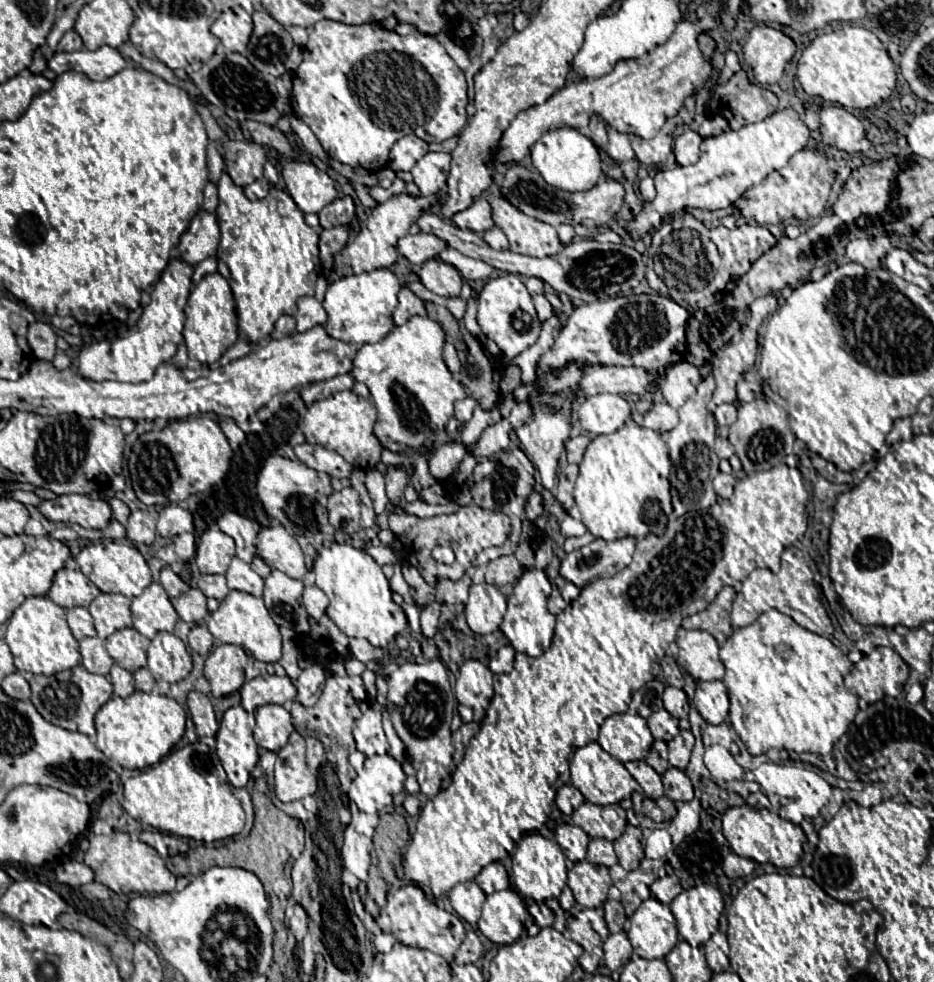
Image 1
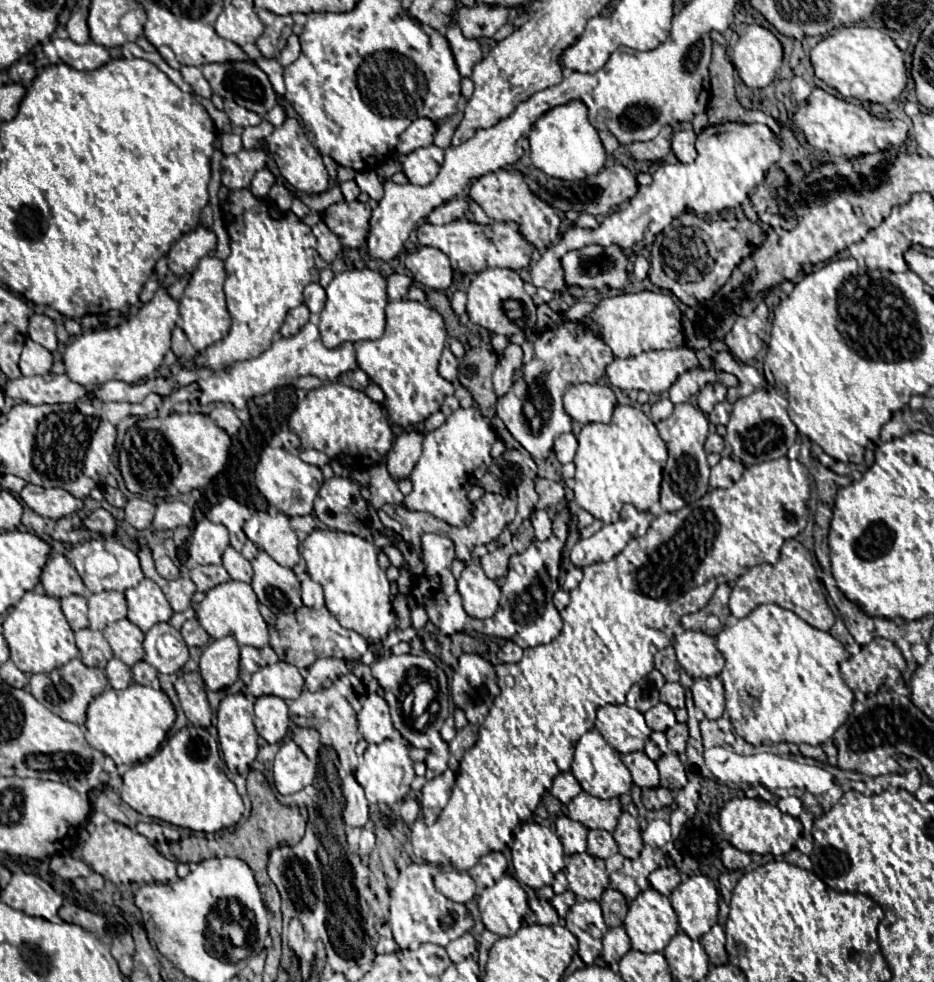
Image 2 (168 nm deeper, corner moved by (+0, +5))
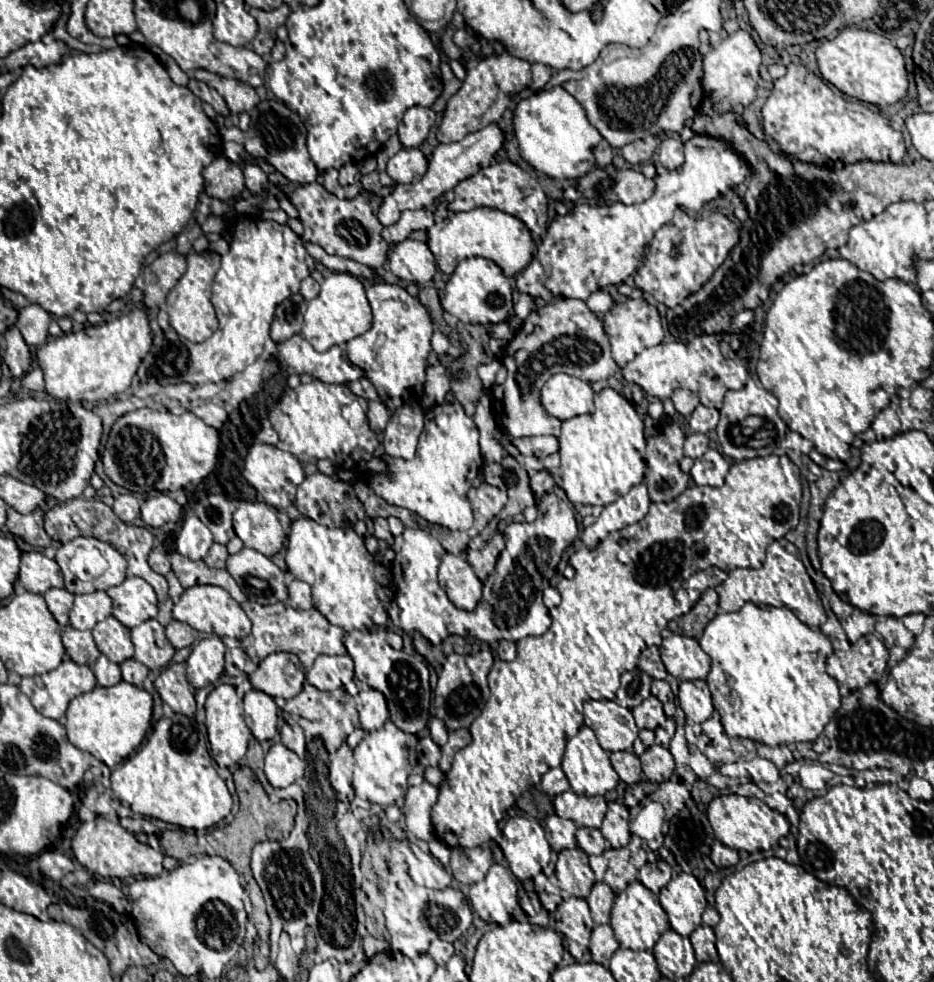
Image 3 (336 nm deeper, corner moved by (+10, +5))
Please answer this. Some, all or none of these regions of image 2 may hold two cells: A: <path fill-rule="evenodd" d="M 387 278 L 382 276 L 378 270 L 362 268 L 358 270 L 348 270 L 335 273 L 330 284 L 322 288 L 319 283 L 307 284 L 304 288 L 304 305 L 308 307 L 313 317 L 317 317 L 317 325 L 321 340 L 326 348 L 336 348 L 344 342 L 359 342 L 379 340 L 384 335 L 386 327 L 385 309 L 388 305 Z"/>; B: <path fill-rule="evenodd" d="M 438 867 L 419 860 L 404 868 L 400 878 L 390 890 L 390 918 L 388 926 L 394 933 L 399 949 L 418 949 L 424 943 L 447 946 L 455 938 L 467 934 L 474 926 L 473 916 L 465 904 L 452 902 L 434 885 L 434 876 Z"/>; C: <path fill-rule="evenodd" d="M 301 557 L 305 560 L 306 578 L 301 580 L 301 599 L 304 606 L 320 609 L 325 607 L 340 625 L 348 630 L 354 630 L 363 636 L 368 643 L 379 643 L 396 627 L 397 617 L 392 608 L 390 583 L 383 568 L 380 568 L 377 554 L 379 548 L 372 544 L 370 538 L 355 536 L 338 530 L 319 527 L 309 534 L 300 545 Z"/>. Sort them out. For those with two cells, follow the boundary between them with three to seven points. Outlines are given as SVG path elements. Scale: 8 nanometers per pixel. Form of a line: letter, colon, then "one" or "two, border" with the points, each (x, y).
A: two, border (325, 288), (326, 299), (318, 316)
B: one
C: two, border (306, 576), (310, 577), (322, 588), (325, 606)

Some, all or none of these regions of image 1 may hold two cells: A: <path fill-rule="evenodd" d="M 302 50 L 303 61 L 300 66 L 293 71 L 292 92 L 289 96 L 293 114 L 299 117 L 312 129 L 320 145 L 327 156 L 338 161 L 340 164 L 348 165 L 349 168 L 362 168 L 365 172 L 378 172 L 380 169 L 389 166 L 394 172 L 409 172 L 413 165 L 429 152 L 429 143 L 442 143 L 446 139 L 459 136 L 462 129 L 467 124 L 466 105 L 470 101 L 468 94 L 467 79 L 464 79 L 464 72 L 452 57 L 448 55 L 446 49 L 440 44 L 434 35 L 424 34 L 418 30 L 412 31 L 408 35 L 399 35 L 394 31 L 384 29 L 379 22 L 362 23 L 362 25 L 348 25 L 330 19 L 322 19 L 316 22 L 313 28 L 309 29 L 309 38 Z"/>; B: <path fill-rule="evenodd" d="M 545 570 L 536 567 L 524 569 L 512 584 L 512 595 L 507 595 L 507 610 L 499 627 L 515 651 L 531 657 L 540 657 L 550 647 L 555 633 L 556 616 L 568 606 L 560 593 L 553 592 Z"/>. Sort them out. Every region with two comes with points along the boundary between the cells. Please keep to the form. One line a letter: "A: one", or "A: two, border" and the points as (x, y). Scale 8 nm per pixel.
A: two, border (428, 144), (413, 132), (405, 134), (389, 150), (387, 161), (389, 165)
B: two, border (552, 591), (545, 603), (555, 616)

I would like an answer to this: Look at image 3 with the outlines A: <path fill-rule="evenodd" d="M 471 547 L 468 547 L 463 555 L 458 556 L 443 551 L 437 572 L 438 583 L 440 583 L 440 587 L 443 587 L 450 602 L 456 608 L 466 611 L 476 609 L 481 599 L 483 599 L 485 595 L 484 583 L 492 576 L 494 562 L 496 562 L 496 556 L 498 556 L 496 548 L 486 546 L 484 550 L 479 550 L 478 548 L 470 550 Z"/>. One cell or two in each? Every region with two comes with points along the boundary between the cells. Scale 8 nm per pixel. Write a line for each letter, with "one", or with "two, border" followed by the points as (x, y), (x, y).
A: two, border (463, 554), (476, 577), (483, 584)

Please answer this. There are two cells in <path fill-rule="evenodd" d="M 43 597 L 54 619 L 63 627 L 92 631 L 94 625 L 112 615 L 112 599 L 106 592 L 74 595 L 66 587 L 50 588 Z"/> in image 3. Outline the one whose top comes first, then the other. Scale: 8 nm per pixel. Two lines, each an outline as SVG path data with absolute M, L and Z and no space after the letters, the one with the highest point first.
M66 587L50 588L43 594L48 610L63 627L69 627L69 613L74 603L74 596Z
M106 592L75 595L69 613L69 627L92 631L94 625L112 615L112 609L112 599Z

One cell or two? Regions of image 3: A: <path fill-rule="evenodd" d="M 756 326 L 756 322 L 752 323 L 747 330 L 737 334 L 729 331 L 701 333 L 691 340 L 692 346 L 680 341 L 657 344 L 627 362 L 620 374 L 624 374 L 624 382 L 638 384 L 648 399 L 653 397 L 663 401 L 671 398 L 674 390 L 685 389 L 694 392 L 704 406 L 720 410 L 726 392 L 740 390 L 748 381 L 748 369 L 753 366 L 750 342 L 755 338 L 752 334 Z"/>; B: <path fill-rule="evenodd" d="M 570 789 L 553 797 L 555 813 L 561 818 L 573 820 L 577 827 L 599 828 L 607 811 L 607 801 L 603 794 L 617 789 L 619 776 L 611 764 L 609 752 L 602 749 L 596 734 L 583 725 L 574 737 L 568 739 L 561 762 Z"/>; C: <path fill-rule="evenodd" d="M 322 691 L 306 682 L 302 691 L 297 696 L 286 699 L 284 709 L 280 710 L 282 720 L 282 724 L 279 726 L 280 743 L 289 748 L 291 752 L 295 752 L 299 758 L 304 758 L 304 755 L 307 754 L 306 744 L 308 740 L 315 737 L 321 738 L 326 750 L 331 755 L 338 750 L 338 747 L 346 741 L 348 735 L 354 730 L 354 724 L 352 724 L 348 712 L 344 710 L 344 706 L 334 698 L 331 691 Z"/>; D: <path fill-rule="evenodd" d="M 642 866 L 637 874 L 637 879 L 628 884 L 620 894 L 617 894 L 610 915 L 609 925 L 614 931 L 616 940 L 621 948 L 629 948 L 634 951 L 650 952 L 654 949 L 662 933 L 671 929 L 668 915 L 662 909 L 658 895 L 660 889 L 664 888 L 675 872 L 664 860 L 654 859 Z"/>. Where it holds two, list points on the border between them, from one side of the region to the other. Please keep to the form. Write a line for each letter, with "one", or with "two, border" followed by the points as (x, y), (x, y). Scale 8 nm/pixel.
A: one
B: two, border (570, 789), (579, 795), (602, 795)
C: two, border (282, 722), (284, 721), (291, 725), (296, 724), (303, 731), (304, 737), (307, 740)
D: two, border (636, 879), (647, 887), (657, 895)

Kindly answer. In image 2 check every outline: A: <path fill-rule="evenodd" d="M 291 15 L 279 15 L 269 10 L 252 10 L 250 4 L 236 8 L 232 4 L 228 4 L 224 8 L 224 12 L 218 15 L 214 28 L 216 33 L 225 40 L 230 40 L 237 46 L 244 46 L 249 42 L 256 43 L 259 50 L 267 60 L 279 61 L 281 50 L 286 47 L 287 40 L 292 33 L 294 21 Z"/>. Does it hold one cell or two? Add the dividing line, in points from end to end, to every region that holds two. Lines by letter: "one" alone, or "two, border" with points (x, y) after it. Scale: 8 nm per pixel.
A: two, border (256, 12), (255, 14), (263, 29), (255, 41)

